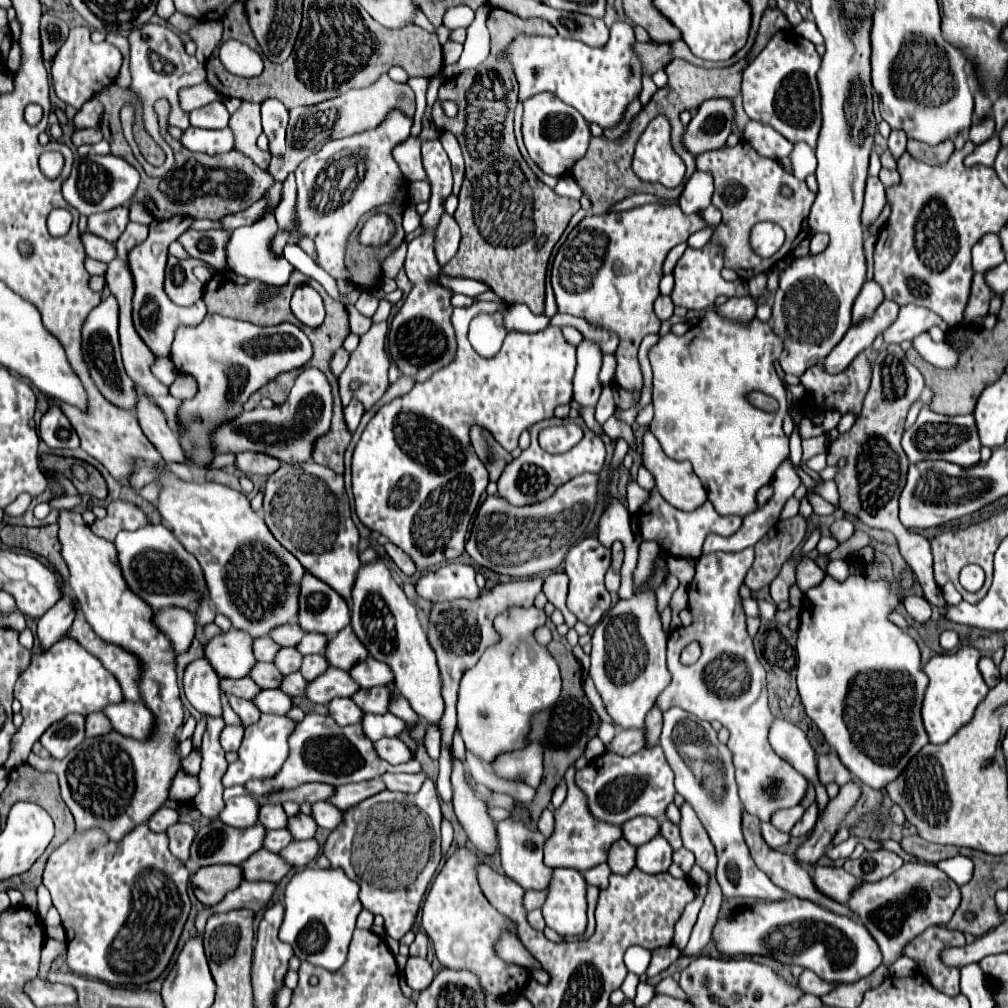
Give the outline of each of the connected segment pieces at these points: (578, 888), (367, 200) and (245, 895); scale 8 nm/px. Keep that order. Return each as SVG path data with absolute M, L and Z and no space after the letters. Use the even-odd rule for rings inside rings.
M575 868L553 872L543 918L557 934L581 934L587 926L587 882Z
M393 110L387 116L387 122L383 122L383 126L377 126L375 130L367 130L363 134L349 136L345 138L345 142L343 140L329 142L321 152L303 160L295 170L299 230L315 242L319 264L335 280L341 280L341 278L347 280L347 272L343 264L345 248L347 248L349 232L357 226L359 218L365 212L391 202L393 194L399 188L399 182L405 182L407 186L407 180L401 176L401 170L391 156L391 150L409 136L411 124L413 124L411 118L407 118L405 114L399 114L399 110ZM357 160L363 160L363 180L361 180L361 174L357 174L355 170ZM323 174L325 174L325 182L321 180ZM317 182L321 182L321 204L317 204L315 200ZM359 182L363 182L363 204L361 200L359 204L355 200L355 190L357 186L361 186Z
M257 880L257 882L241 882L241 886L233 892L229 892L225 896L225 900L221 900L215 908L209 908L205 912L201 912L195 920L195 926L199 932L203 932L203 926L207 922L207 918L215 912L229 912L229 910L237 910L237 908L247 908L253 912L261 912L267 908L267 904L271 902L273 894L275 894L277 884L275 882L265 882L265 880Z

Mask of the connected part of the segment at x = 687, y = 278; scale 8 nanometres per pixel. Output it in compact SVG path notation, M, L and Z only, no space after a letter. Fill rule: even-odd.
M707 242L703 248L687 248L681 260L677 262L673 276L675 276L675 288L671 294L671 300L675 306L685 306L687 310L705 310L713 308L717 296L745 296L749 294L748 283L743 280L729 282L721 278L723 268L723 246L715 242Z

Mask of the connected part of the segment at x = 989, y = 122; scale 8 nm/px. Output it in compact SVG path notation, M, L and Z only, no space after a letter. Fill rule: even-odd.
M987 116L983 122L975 124L971 130L969 130L969 138L975 142L975 144L983 144L985 140L989 140L993 136L993 128L995 128L995 122L991 116Z

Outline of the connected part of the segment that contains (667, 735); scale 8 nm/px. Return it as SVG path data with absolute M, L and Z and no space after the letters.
M671 708L663 714L661 746L667 762L675 772L677 792L693 806L703 828L707 830L717 850L717 882L723 890L723 898L737 898L741 902L781 902L789 894L775 886L751 860L749 848L741 832L741 802L737 796L735 768L731 752L725 744L719 744L717 732L705 720L691 716L681 708Z

